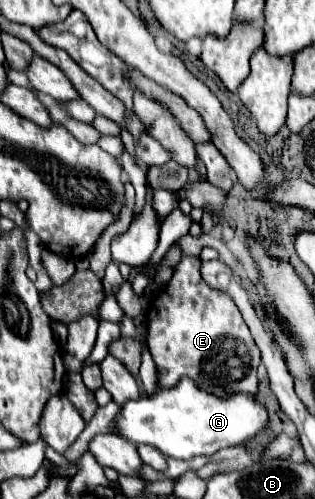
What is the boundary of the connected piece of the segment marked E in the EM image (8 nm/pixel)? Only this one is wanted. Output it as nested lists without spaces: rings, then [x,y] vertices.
[[[183,257],[171,277],[171,281],[161,289],[147,313],[149,327],[149,351],[159,369],[159,387],[175,387],[181,377],[191,377],[201,383],[203,389],[213,391],[215,395],[229,395],[229,391],[257,393],[259,389],[259,349],[245,325],[237,305],[229,301],[229,295],[211,289],[199,275],[199,257]]]

